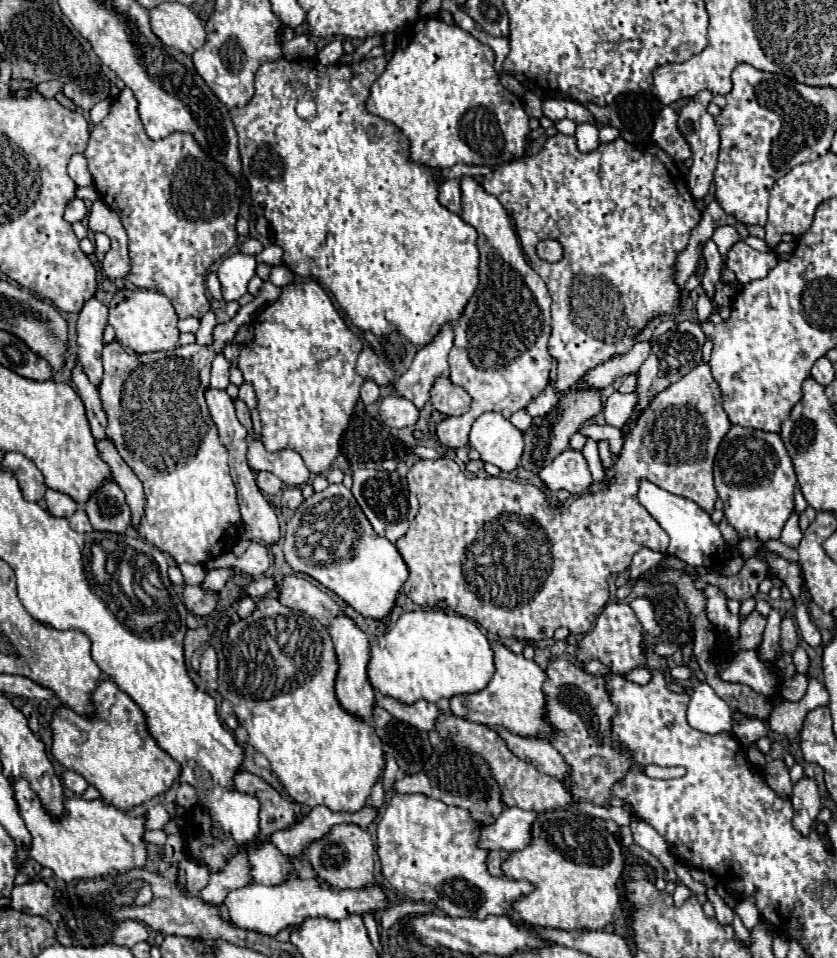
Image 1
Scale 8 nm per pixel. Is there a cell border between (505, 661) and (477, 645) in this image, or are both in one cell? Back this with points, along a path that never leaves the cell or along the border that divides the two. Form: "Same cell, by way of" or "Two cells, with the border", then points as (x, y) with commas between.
Two cells, with the border (449, 699), (457, 695), (479, 692), (488, 685), (495, 672), (493, 642)

